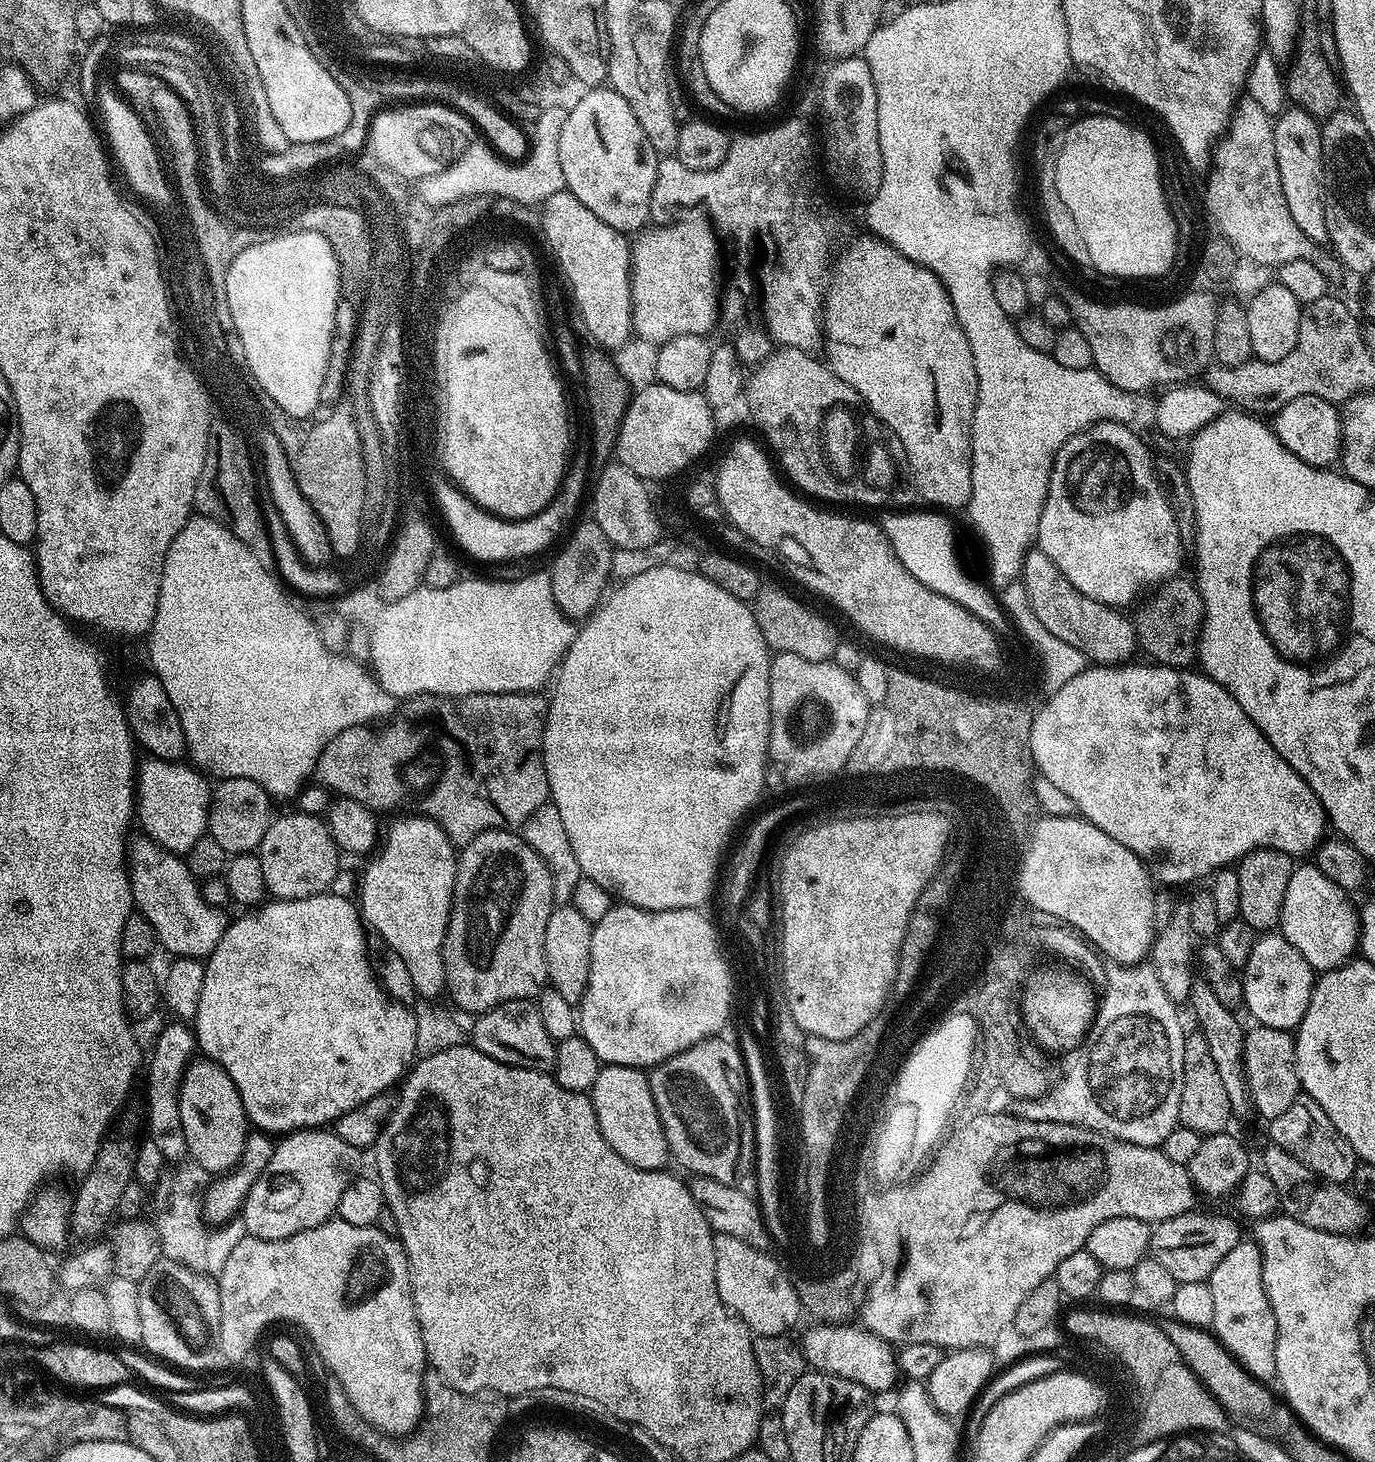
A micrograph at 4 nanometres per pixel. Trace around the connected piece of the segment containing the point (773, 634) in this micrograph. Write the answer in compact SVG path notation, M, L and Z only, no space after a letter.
M761 587L756 599L751 601L752 614L762 630L762 638L773 653L785 652L798 654L810 662L831 661L838 643L836 632L816 612L811 612L804 604L799 604L788 592L779 592L776 588Z

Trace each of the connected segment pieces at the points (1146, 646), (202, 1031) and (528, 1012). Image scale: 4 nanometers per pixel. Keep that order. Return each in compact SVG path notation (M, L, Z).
M1175 576L1164 582L1157 589L1154 598L1143 606L1138 616L1134 618L1136 625L1137 645L1159 665L1165 667L1189 667L1194 658L1194 649L1198 642L1198 633L1203 624L1204 603L1195 583L1183 576Z
M321 894L302 898L301 900L277 900L265 902L255 910L248 910L245 916L233 919L228 929L222 934L218 946L204 964L202 978L202 998L198 998L198 1014L194 1021L194 1031L199 1051L207 1059L220 1064L234 1082L242 1098L244 1115L253 1129L265 1134L287 1134L301 1128L324 1128L335 1125L336 1119L370 1098L383 1096L388 1087L399 1085L402 1077L411 1069L417 1059L415 1050L416 1016L408 1013L396 1000L391 1000L380 989L376 981L376 972L368 961L368 940L364 937L366 925L358 911L357 905L346 897Z
M531 999L502 1002L488 1012L479 1013L475 1020L470 1037L473 1048L509 1066L551 1073L556 1061L557 1041L546 1034L540 1009Z

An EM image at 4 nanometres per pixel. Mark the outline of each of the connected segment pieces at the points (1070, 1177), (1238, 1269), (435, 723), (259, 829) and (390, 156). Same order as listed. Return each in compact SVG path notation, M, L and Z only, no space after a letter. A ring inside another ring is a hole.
M991 1110L983 1113L985 1116L971 1117L967 1121L972 1128L966 1146L960 1146L956 1160L956 1172L932 1172L928 1180L924 1180L924 1188L914 1198L910 1205L910 1215L906 1221L908 1235L908 1268L904 1268L904 1276L900 1276L900 1284L894 1280L887 1288L876 1288L864 1300L864 1309L859 1309L859 1319L862 1318L863 1327L880 1336L893 1346L930 1342L942 1350L957 1348L983 1348L992 1343L1012 1328L1012 1320L1018 1314L1018 1306L1022 1306L1022 1298L1038 1286L1038 1282L1055 1277L1058 1262L1062 1258L1070 1258L1070 1254L1081 1251L1087 1245L1090 1234L1094 1234L1094 1226L1102 1226L1110 1218L1138 1218L1149 1222L1159 1222L1174 1219L1175 1216L1191 1212L1197 1207L1198 1193L1196 1185L1187 1167L1170 1162L1160 1148L1147 1148L1137 1144L1128 1144L1124 1140L1115 1140L1101 1132L1095 1132L1082 1126L1074 1126L1066 1122L1034 1122L1025 1120L1023 1115L1010 1116L1003 1112Z
M1240 1238L1207 1278L1214 1297L1211 1331L1230 1350L1234 1359L1256 1380L1276 1380L1276 1323L1270 1298L1262 1282L1262 1254L1255 1239Z
M539 691L503 692L502 694L475 692L472 696L418 696L409 699L405 703L408 705L405 708L403 705L399 709L398 715L387 721L384 727L388 728L382 729L381 732L371 732L373 729L368 726L342 730L342 734L338 734L338 738L334 738L334 742L330 742L330 746L326 746L326 750L322 750L322 754L316 763L315 783L321 784L322 787L328 789L329 793L335 794L337 797L349 796L351 800L362 802L377 814L392 811L392 813L395 813L397 811L395 808L399 804L405 804L408 807L405 809L422 816L428 816L435 824L442 826L442 830L457 846L469 844L478 834L489 832L495 828L505 830L523 829L526 818L530 818L530 814L534 814L534 810L538 810L538 806L547 804L550 800L548 779L544 769L544 753L542 751L544 747L544 727L548 717L548 700L545 697L540 697L540 695Z
M250 778L220 780L217 785L212 788L212 802L208 806L207 835L227 854L256 852L274 819L273 797L258 782L250 782Z
M412 102L407 106L392 106L389 112L380 110L372 118L366 132L367 142L375 142L376 151L380 152L382 164L394 170L397 177L408 182L419 182L430 178L430 174L438 174L446 170L446 166L456 160L474 140L474 129L465 116L455 108L435 102Z

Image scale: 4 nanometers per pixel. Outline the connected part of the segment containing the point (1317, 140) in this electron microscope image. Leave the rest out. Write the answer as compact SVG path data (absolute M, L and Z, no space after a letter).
M1295 106L1285 107L1275 117L1274 158L1278 162L1278 178L1282 178L1282 194L1286 210L1294 217L1298 230L1318 246L1328 239L1326 214L1324 213L1324 159L1322 158L1321 121L1306 110Z

